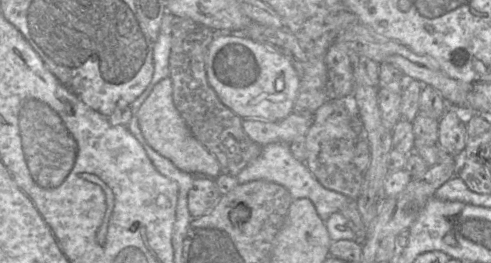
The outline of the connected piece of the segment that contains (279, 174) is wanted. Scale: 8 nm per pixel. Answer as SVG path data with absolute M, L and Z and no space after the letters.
M275 142L262 146L259 156L250 162L236 175L238 183L253 180L265 180L284 186L293 199L309 198L323 221L334 213L339 212L348 202L355 200L342 193L325 188L311 173L305 162L297 160L291 153L289 143Z

